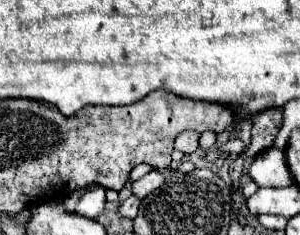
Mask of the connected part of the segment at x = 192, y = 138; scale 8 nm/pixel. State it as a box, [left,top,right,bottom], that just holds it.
[175,131,199,153]

